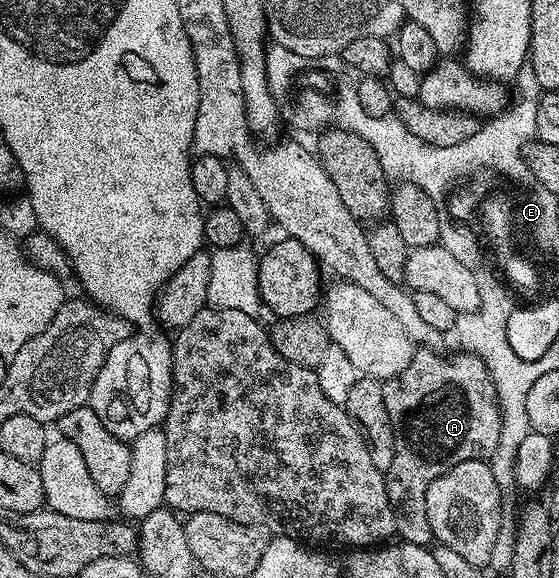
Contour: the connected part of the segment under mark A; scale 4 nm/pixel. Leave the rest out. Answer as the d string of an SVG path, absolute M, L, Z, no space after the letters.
M416 348L409 367L383 382L385 407L389 407L395 436L393 463L385 470L389 507L393 507L398 540L414 545L430 546L433 541L425 511L425 491L429 491L429 483L433 483L437 475L445 475L449 467L457 467L457 463L487 461L497 450L501 436L502 413L485 363L475 354L462 351L456 354L456 357L443 357L447 355L433 349Z

